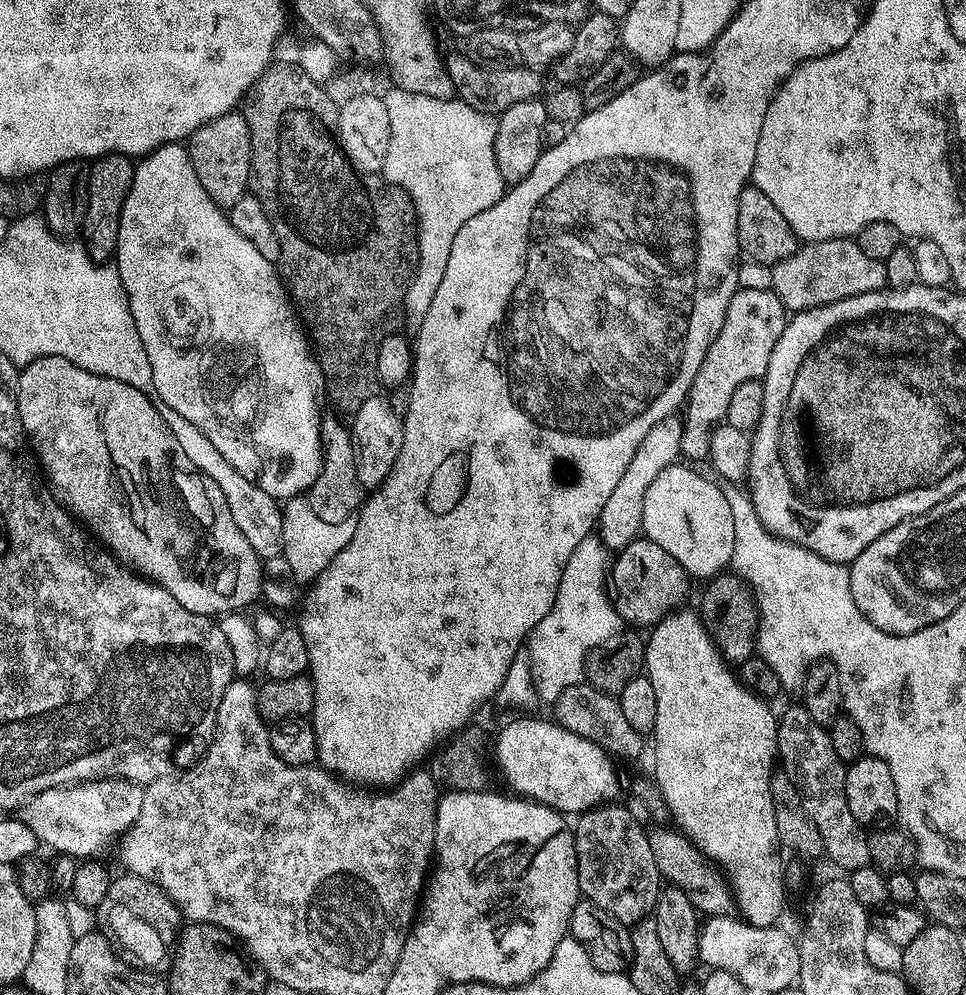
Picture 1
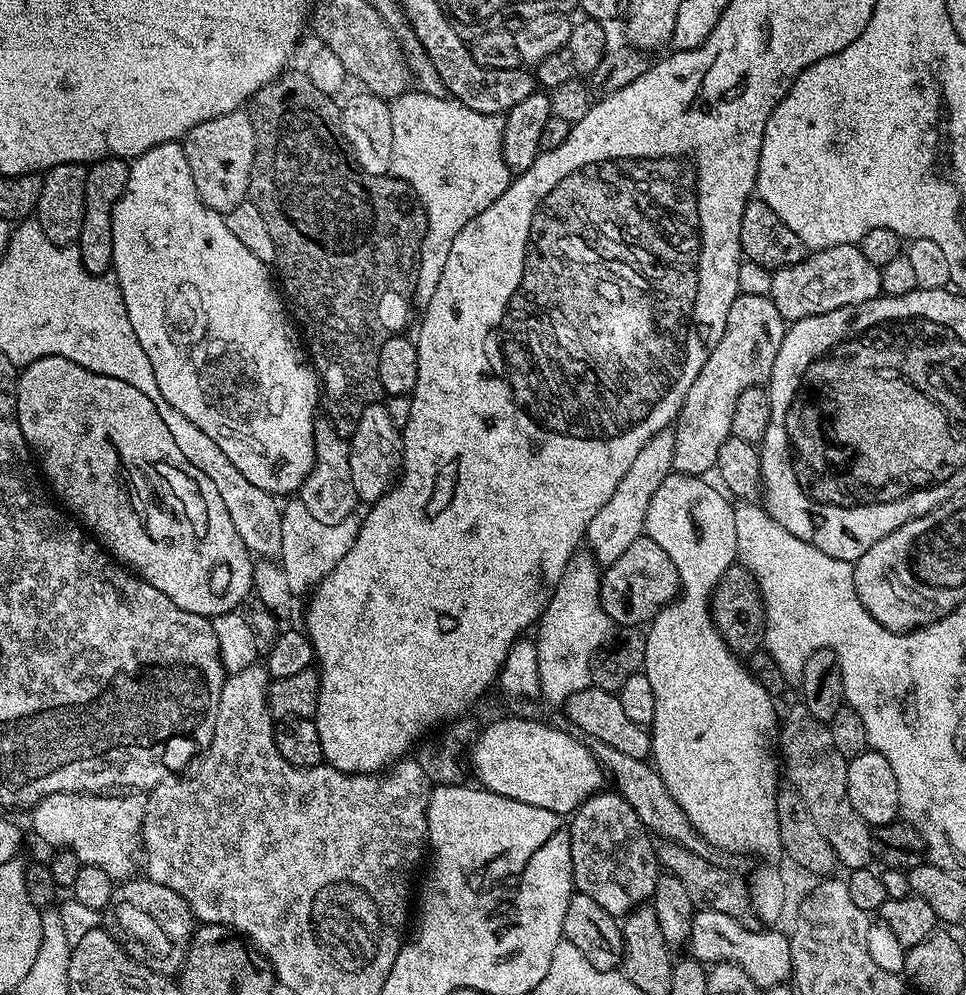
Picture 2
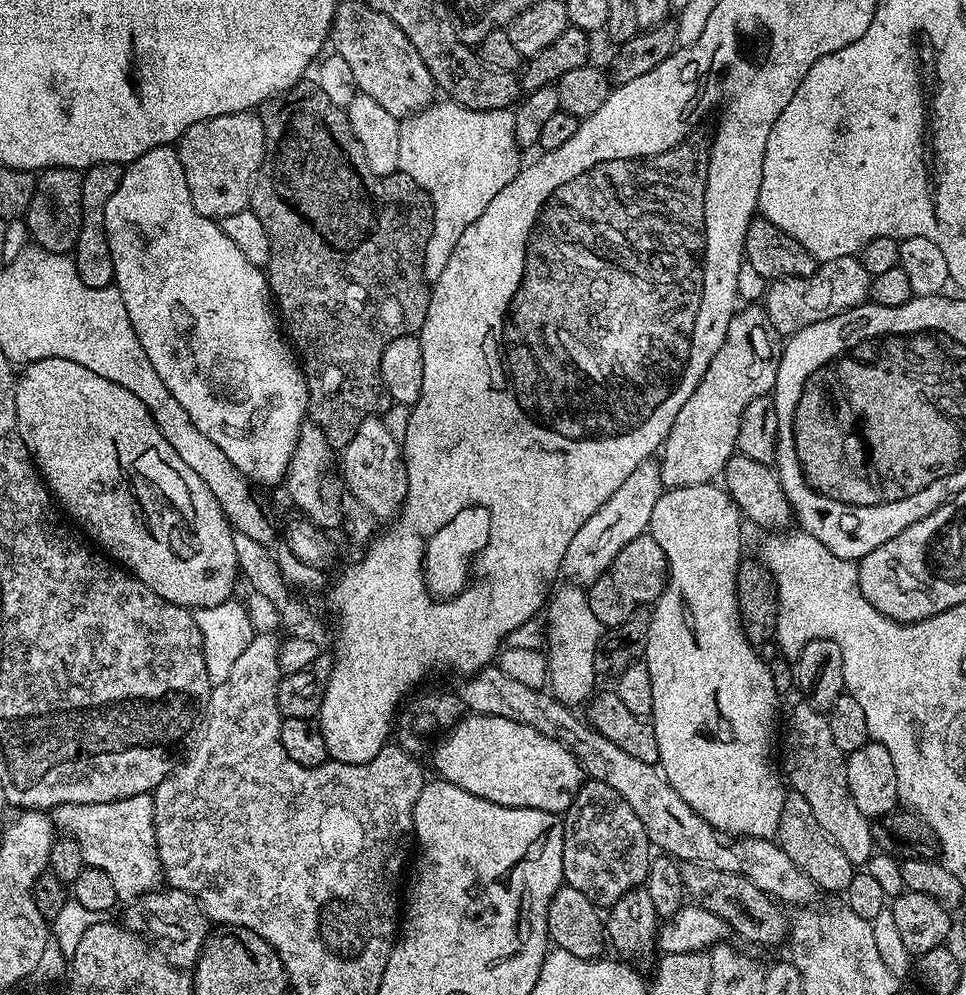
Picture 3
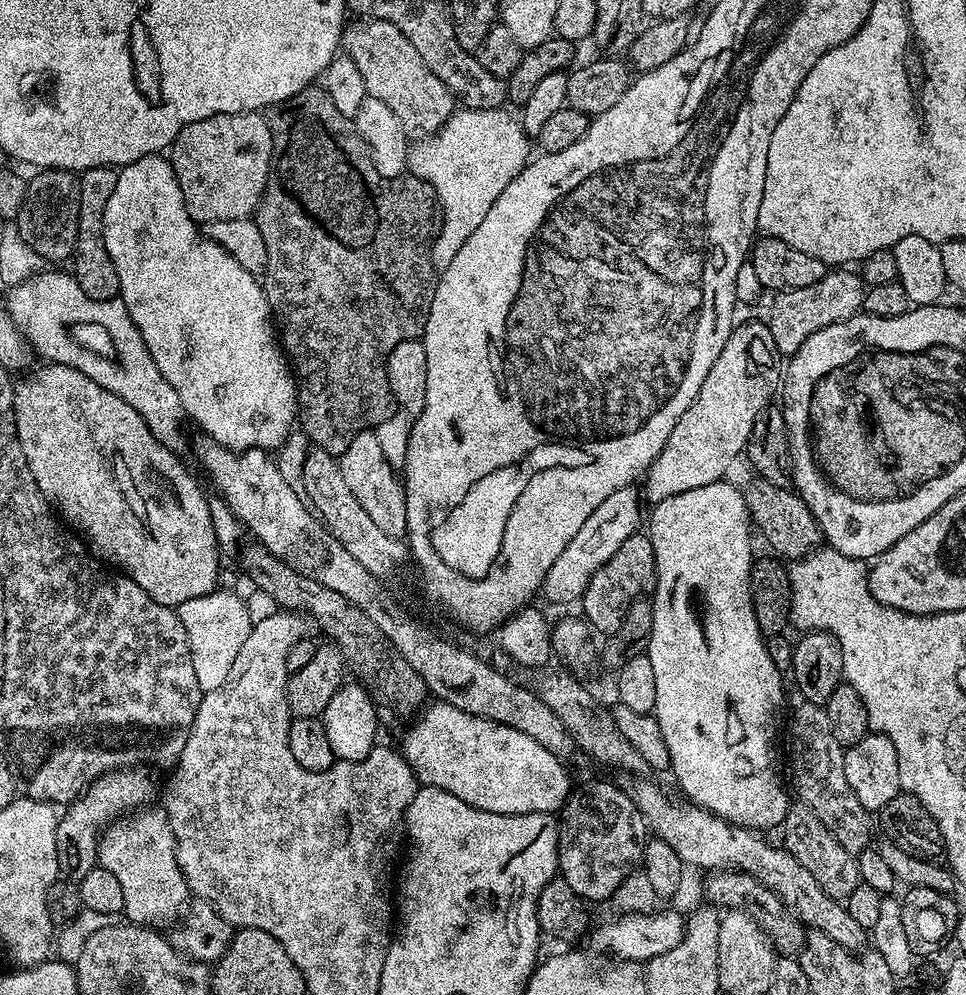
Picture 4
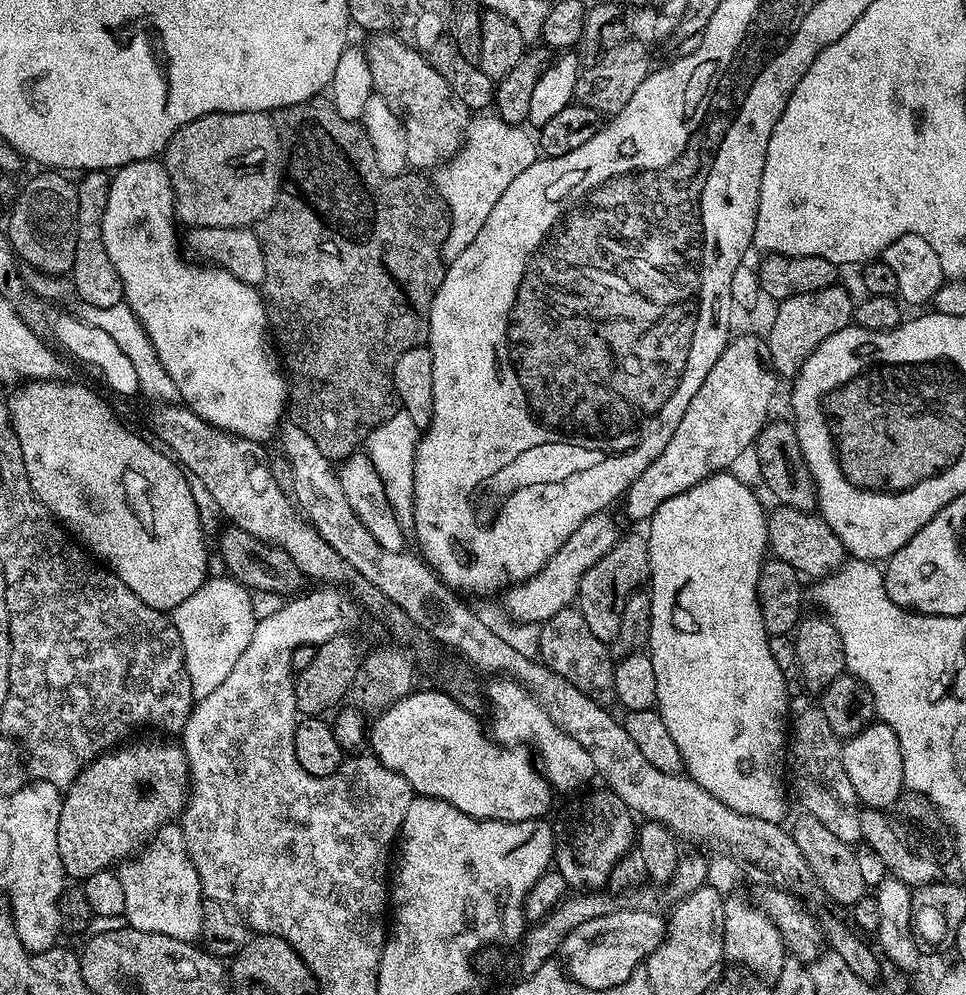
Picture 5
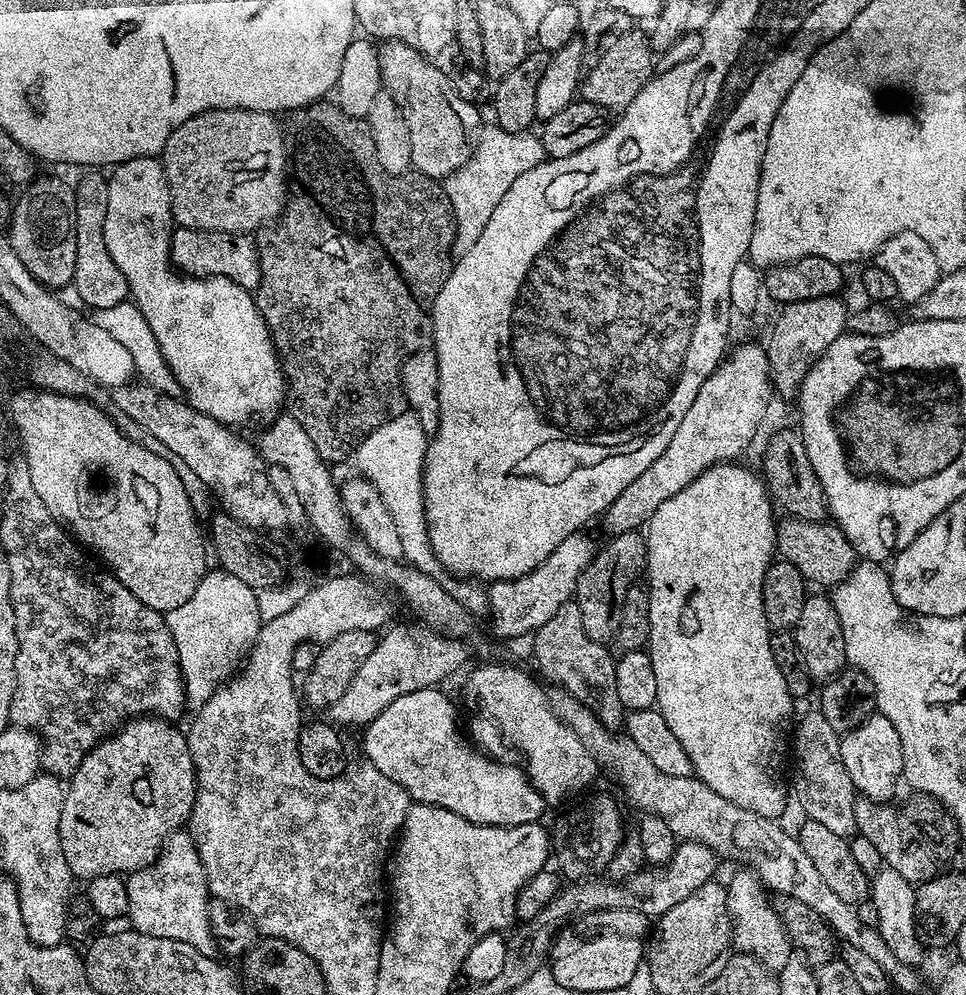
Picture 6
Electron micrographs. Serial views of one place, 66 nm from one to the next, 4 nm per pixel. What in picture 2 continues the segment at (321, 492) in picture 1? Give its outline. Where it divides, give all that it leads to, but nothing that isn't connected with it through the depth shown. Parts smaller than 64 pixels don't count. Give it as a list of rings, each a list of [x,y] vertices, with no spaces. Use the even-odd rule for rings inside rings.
[[[317,415],[312,421],[312,441],[316,460],[312,463],[310,474],[299,490],[298,498],[310,510],[311,517],[318,518],[328,526],[337,526],[347,515],[357,511],[358,497],[354,490],[354,478],[350,474],[350,444],[340,437],[340,432],[327,415]]]

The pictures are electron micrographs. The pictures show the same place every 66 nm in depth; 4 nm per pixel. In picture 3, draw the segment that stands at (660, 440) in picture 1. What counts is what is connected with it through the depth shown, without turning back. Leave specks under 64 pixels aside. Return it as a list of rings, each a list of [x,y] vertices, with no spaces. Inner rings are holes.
[[[655,459],[642,462],[642,466],[635,468],[626,477],[626,482],[622,482],[622,486],[618,486],[618,490],[614,490],[606,502],[602,502],[600,509],[582,522],[582,530],[574,534],[566,549],[563,575],[568,575],[567,579],[577,585],[591,586],[610,566],[610,562],[614,562],[618,550],[622,550],[626,542],[634,542],[634,538],[649,531],[654,506],[658,506],[658,498],[664,491],[659,463]]]

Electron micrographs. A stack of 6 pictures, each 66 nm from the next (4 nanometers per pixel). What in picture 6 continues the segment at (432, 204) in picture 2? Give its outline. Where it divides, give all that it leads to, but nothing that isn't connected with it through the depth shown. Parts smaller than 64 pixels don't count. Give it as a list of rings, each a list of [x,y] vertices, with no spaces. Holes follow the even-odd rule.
[[[498,126],[491,127],[479,129],[468,160],[443,181],[444,193],[450,198],[456,219],[456,233],[452,243],[452,255],[456,258],[466,254],[466,250],[478,242],[486,222],[490,222],[490,214],[494,214],[494,206],[498,206],[498,202],[502,202],[502,194],[514,186],[514,178],[526,174],[526,170],[534,170],[534,166],[546,159],[544,143],[539,135],[531,131],[507,132]]]

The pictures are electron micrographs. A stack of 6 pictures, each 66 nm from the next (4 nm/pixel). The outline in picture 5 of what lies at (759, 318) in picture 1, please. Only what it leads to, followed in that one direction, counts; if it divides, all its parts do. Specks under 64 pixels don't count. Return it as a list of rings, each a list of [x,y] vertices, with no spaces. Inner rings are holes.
[[[736,336],[729,339],[727,346],[722,350],[718,362],[710,366],[710,374],[706,374],[706,382],[698,386],[698,394],[690,398],[690,406],[686,406],[686,414],[682,414],[682,422],[678,422],[678,430],[670,434],[670,442],[666,442],[666,450],[638,474],[638,478],[631,484],[623,497],[622,505],[628,511],[632,520],[647,522],[670,498],[682,494],[693,488],[695,484],[701,484],[706,478],[715,476],[717,472],[731,469],[732,463],[751,449],[756,443],[758,434],[770,419],[768,411],[772,408],[772,399],[776,396],[776,380],[778,373],[772,366],[770,350],[767,339],[760,336]]]

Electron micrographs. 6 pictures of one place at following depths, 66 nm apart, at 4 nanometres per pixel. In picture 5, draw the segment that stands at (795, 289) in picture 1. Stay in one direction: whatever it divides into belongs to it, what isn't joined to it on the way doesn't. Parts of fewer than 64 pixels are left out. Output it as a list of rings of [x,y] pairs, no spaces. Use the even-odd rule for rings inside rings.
[[[834,283],[826,290],[814,290],[810,294],[794,294],[775,305],[772,329],[766,332],[772,366],[781,377],[795,377],[804,359],[830,334],[849,327],[854,320],[854,299],[846,289]]]

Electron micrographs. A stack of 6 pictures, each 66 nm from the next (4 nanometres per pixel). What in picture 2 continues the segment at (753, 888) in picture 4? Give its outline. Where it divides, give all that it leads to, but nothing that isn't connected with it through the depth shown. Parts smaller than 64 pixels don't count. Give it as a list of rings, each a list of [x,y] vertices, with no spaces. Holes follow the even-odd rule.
[[[660,840],[656,844],[656,859],[667,875],[678,878],[682,886],[686,886],[686,894],[690,894],[693,905],[697,909],[718,914],[730,914],[742,926],[760,928],[761,922],[752,908],[752,899],[748,897],[748,885],[743,879],[739,880],[728,868],[715,864],[712,858],[702,854],[694,854],[686,846],[674,843],[673,840]]]

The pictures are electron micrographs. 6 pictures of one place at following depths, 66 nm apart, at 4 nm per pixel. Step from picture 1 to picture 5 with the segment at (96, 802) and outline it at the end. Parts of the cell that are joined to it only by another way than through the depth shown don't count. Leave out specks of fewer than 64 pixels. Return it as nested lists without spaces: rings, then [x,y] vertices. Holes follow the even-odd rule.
[[[169,822],[160,828],[135,855],[125,859],[119,865],[118,875],[122,882],[122,891],[126,893],[124,916],[127,927],[150,934],[166,934],[170,938],[189,942],[199,937],[206,897],[204,891],[200,889],[198,872],[194,870],[194,864],[186,850],[186,838],[182,834],[179,823]]]

